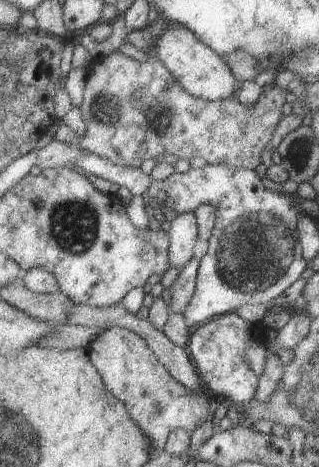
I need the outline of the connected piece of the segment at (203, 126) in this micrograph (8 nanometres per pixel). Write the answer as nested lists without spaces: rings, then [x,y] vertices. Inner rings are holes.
[[[119,50],[95,57],[88,64],[88,69],[80,107],[87,132],[81,135],[79,146],[119,166],[140,167],[145,160],[159,154],[173,154],[179,159],[191,160],[201,156],[208,164],[227,164],[233,168],[241,166],[254,170],[262,162],[263,150],[273,140],[275,129],[283,118],[282,108],[287,103],[288,92],[277,84],[261,93],[253,106],[243,106],[237,98],[237,92],[223,100],[203,100],[183,90],[157,57],[143,62],[134,60]]]

